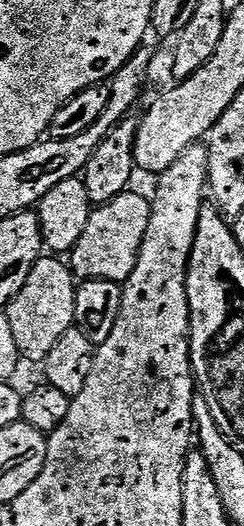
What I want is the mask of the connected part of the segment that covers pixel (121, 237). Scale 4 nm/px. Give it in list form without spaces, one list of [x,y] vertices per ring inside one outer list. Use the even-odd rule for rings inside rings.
[[[122,193],[104,206],[93,209],[86,224],[86,232],[82,232],[82,240],[78,240],[70,255],[72,272],[77,279],[101,278],[107,282],[123,284],[134,272],[134,264],[138,260],[138,252],[150,224],[152,203],[147,197],[132,193]]]

